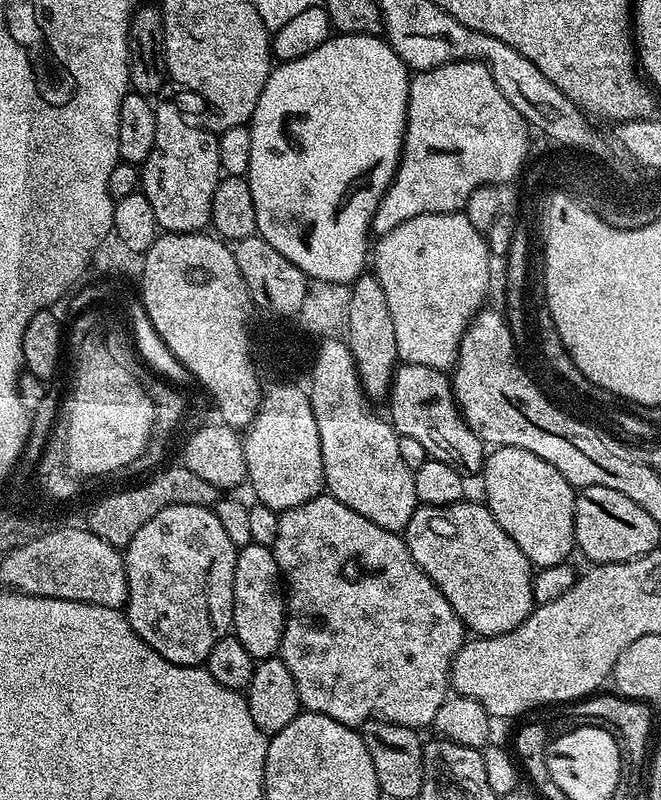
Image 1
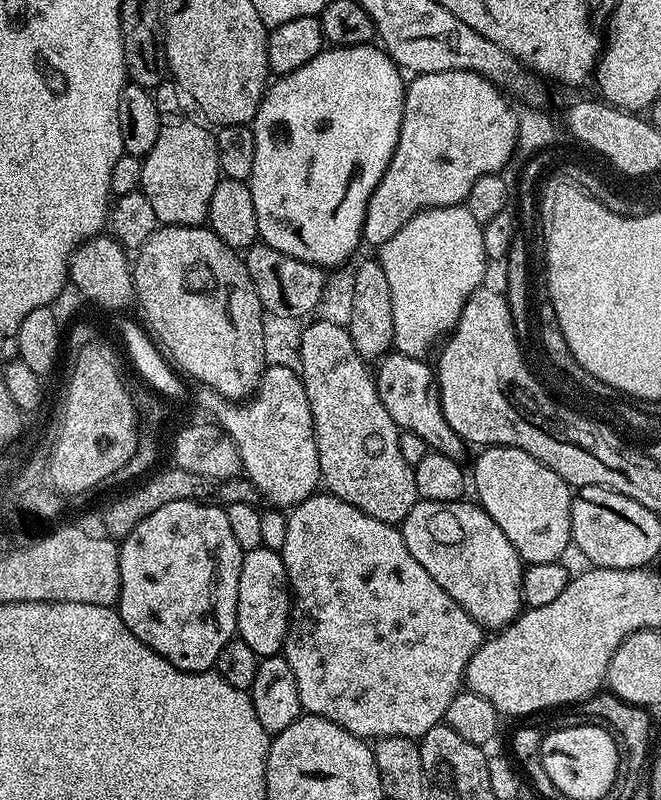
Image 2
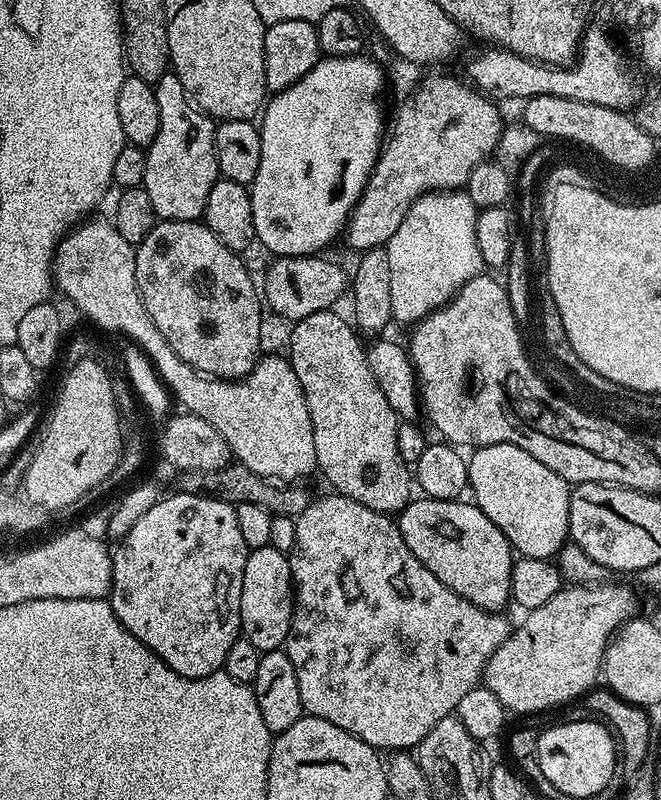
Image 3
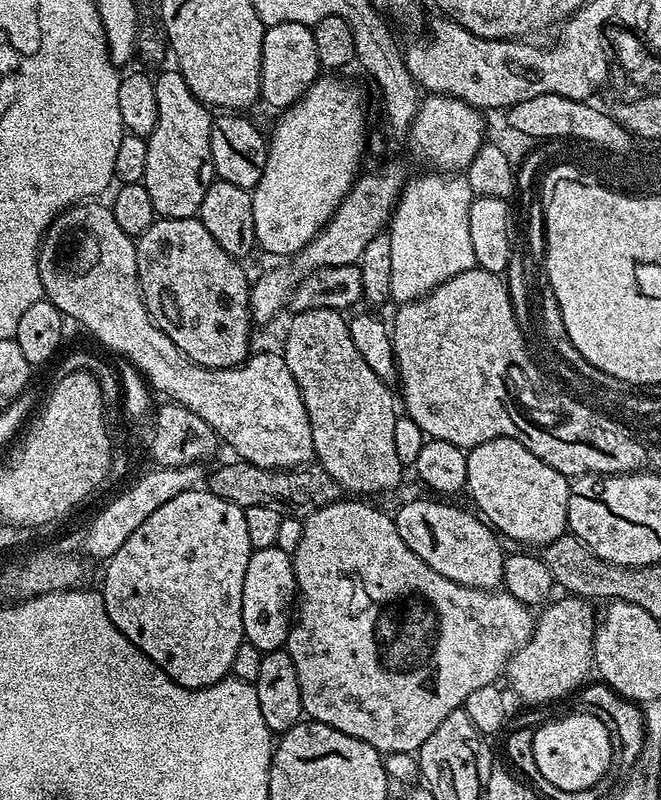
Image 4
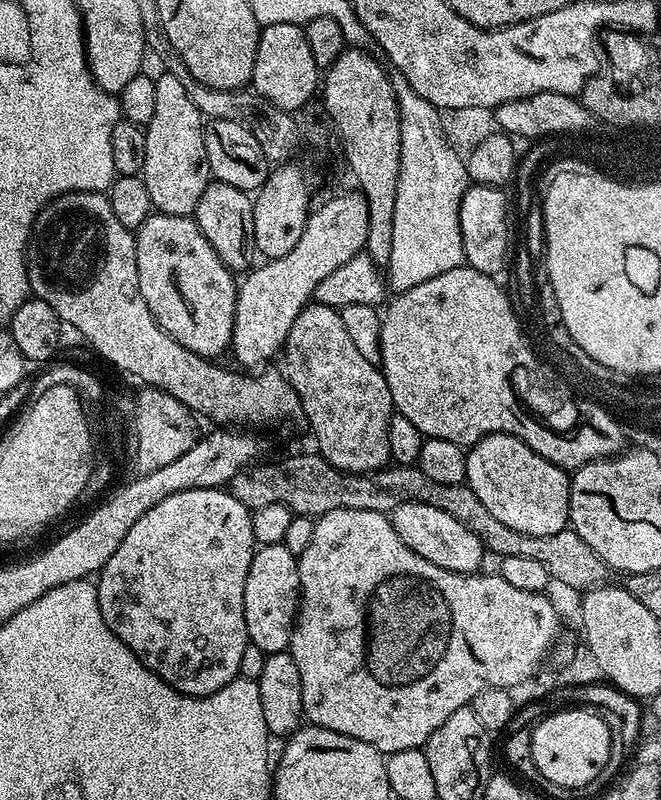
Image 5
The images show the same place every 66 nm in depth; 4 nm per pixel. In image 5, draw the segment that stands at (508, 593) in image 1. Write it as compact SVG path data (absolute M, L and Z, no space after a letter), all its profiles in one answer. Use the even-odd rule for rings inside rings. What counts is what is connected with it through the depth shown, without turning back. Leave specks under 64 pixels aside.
M406 502L391 512L390 519L398 538L414 550L414 554L422 554L434 566L442 566L455 572L479 573L484 564L486 549L478 534L458 522L458 518L450 518L446 510L438 510L438 506L426 506L422 502Z

